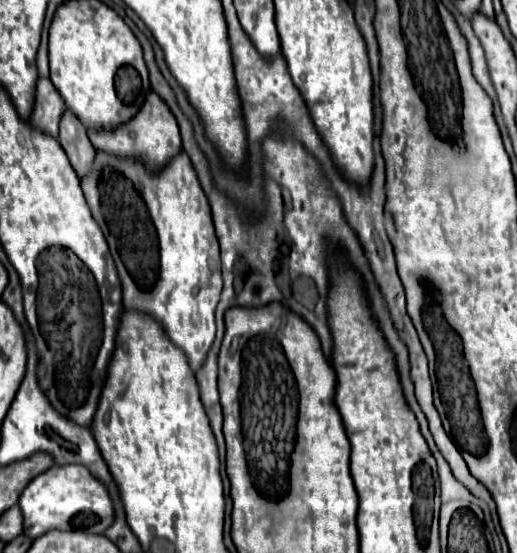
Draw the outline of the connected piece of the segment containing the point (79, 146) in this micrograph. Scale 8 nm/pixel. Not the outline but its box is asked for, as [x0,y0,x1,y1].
[58,107,94,177]

